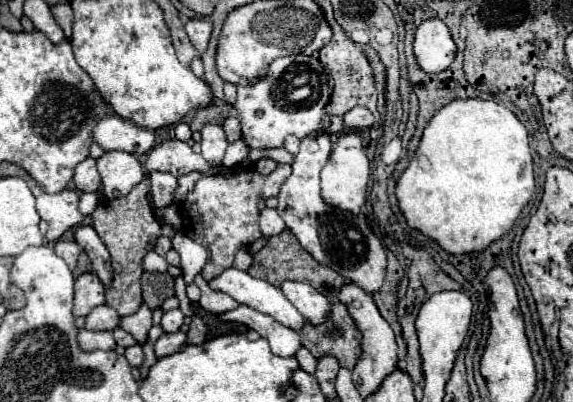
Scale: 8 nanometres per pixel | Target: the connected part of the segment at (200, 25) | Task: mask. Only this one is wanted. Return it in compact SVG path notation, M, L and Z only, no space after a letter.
M196 18L196 20L188 20L188 24L184 28L186 28L186 34L192 40L194 48L198 50L198 54L202 54L208 46L208 40L212 34L212 22L208 18Z

